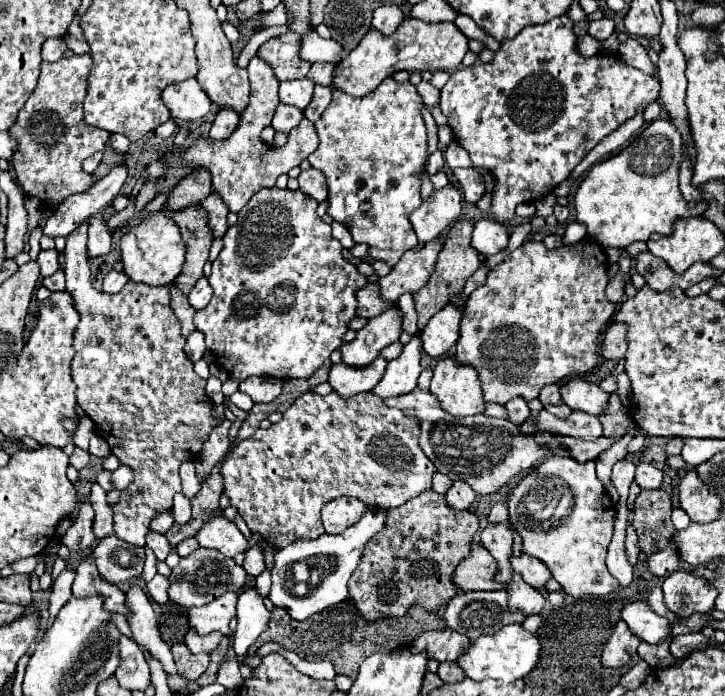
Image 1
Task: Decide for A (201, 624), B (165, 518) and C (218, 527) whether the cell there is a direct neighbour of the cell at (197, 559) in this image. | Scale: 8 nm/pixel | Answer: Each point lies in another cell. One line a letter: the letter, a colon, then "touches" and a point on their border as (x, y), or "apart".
A: touches (214, 599)
B: apart
C: touches (217, 549)

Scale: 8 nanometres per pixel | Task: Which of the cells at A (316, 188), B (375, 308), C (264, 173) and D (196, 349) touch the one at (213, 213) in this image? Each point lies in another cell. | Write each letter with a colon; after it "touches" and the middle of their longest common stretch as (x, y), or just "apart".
A: apart
B: apart
C: touches (221, 199)
D: apart

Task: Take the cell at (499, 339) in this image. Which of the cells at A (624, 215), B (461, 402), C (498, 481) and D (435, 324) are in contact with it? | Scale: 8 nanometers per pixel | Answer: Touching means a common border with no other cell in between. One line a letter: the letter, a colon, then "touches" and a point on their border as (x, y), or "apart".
A: touches (596, 242)
B: touches (477, 373)
C: touches (513, 422)
D: touches (459, 329)

